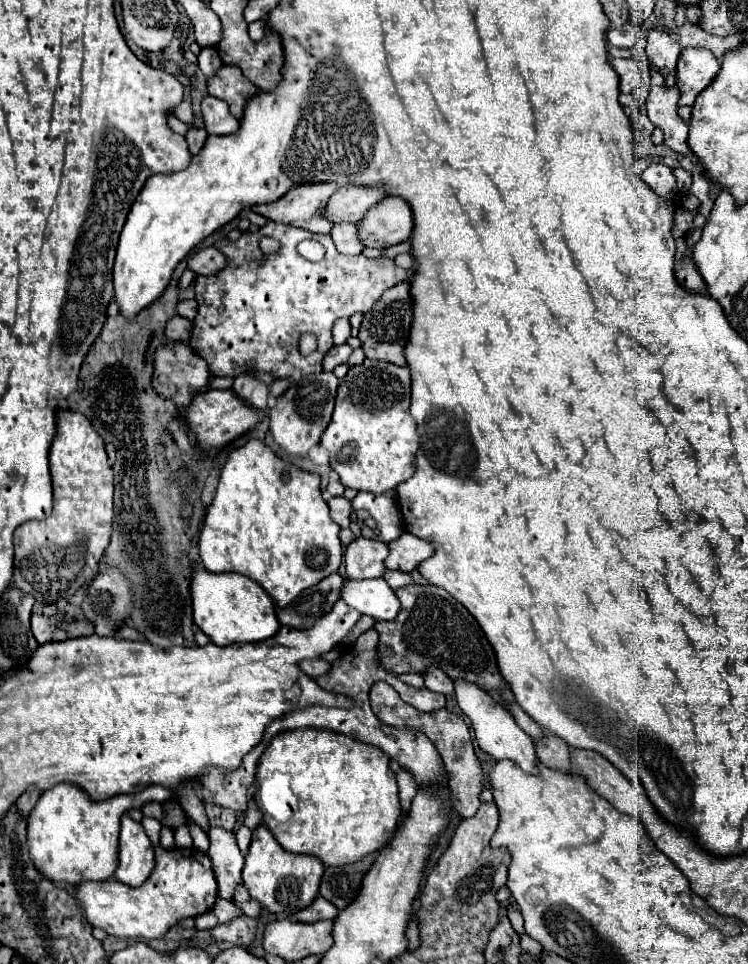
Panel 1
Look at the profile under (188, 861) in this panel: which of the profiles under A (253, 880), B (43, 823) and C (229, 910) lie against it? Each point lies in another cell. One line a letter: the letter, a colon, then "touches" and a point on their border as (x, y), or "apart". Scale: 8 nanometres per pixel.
A: apart
B: touches (90, 880)
C: touches (214, 904)

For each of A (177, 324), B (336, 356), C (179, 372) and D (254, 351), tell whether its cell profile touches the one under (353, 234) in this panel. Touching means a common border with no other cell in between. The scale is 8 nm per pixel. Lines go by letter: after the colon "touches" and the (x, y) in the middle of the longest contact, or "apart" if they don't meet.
A: apart
B: apart
C: apart
D: touches (338, 250)

